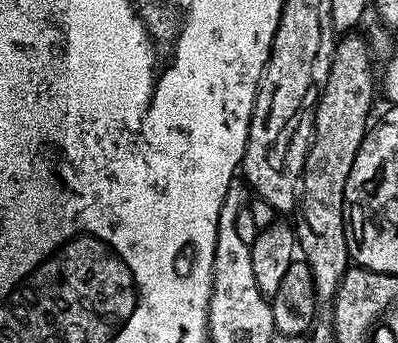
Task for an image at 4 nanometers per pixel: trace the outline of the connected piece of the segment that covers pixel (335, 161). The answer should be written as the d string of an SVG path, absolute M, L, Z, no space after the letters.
M345 34L336 41L333 49L331 70L327 74L327 82L317 99L317 113L313 119L313 142L305 159L305 169L301 175L299 189L299 207L296 209L295 231L300 255L308 264L315 278L315 294L321 306L332 305L335 294L339 290L339 282L343 274L351 267L349 255L349 238L347 235L347 209L345 207L345 191L347 178L351 174L351 166L355 166L355 154L363 142L365 133L371 127L369 111L373 108L373 88L375 92L375 74L373 78L373 56L369 53L369 44L358 34Z

